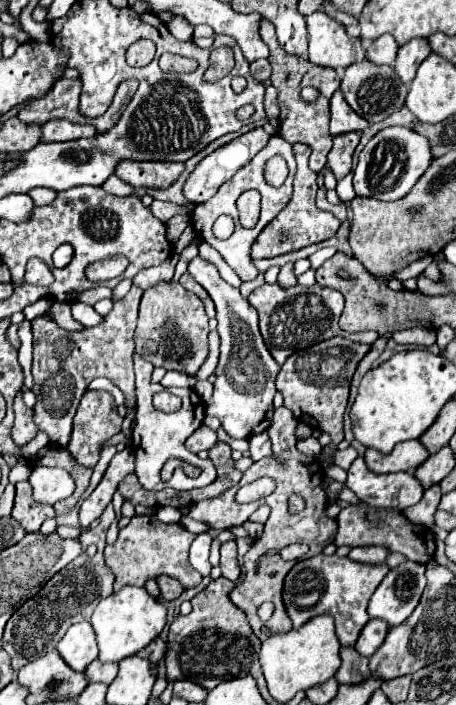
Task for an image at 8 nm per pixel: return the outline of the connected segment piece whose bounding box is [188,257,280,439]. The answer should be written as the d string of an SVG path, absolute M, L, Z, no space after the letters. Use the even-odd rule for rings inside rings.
M194 257L188 265L190 275L208 291L216 305L218 319L218 335L220 335L220 363L216 367L216 383L214 395L206 405L206 413L218 417L226 433L234 439L248 439L252 435L262 433L264 429L256 429L272 409L272 399L276 393L276 375L280 365L270 355L268 347L258 329L258 313L256 309L240 295L238 289L230 287L216 271L216 267L202 257Z

